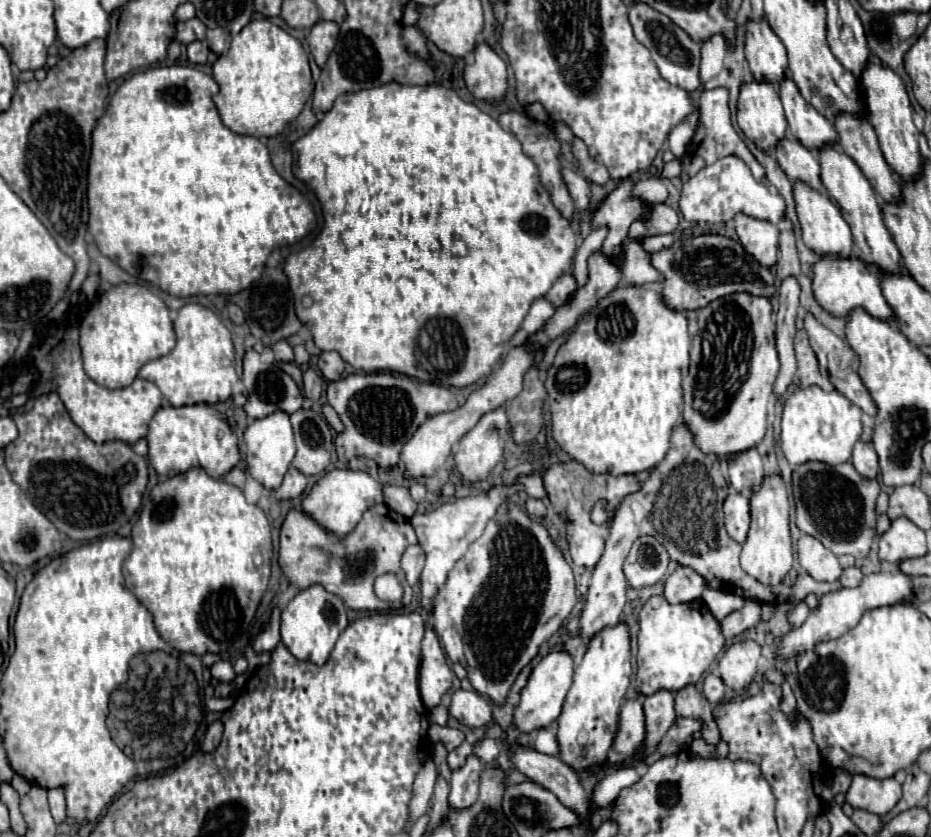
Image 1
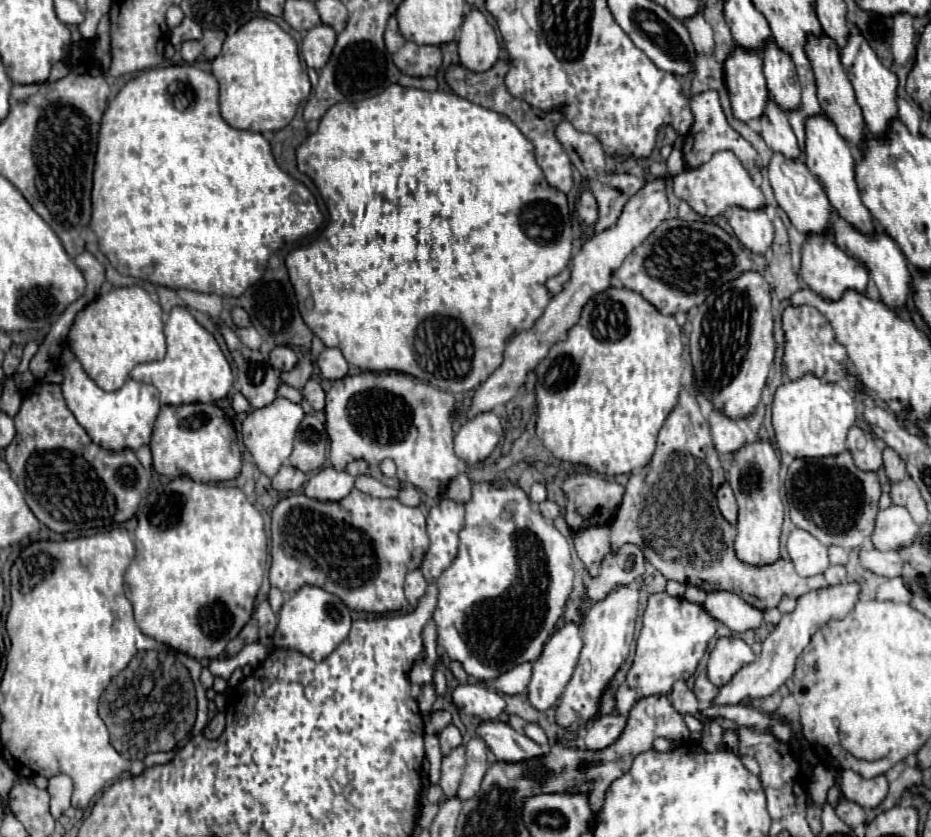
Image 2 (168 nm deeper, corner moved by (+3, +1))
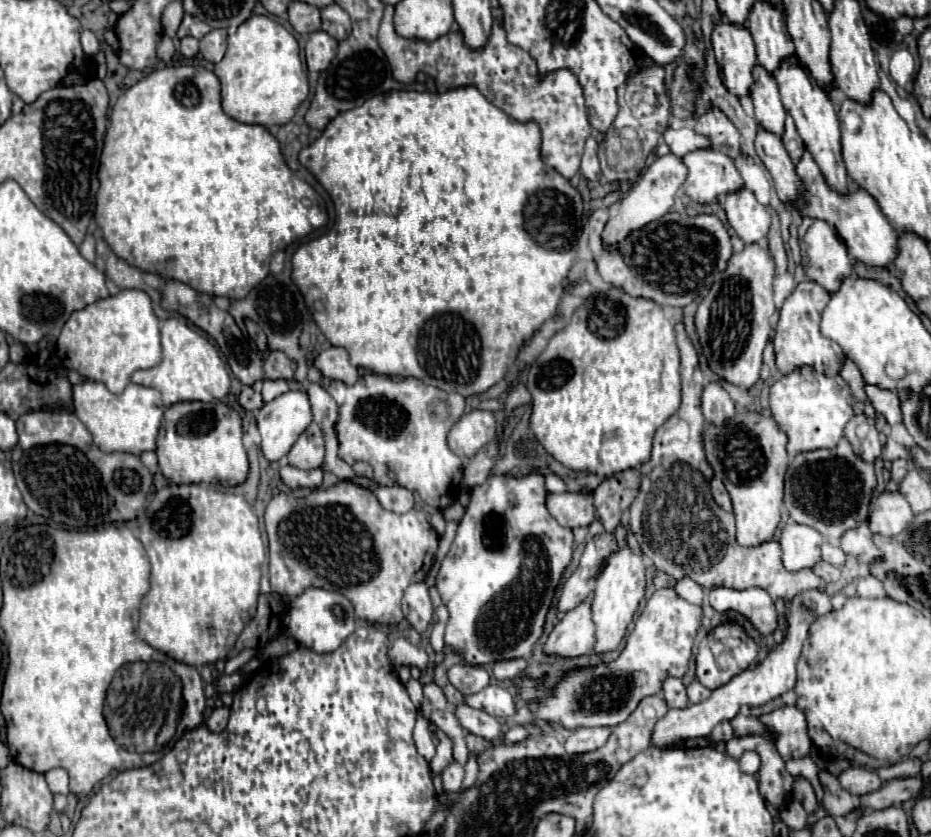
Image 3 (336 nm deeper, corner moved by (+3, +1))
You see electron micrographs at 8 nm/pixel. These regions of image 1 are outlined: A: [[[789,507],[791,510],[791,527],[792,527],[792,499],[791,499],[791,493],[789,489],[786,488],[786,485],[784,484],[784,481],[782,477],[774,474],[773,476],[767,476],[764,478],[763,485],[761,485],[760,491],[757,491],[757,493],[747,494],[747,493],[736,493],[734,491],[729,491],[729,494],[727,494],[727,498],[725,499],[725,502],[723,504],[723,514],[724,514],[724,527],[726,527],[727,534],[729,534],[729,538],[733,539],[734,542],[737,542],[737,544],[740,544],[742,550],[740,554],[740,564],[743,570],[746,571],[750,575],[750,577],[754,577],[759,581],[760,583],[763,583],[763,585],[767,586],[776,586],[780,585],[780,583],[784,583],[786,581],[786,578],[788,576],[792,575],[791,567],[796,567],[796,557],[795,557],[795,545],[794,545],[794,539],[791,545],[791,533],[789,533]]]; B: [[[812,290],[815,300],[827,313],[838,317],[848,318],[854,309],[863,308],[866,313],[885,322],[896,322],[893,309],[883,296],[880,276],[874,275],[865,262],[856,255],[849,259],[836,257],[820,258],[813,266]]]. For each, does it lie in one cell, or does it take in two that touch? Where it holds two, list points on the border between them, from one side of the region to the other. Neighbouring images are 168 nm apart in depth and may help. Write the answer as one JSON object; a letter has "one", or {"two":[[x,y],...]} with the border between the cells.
{"A":{"two":[[750,494],[750,527],[742,546]]},"B":"one"}

